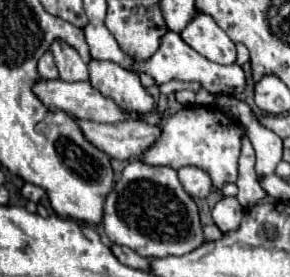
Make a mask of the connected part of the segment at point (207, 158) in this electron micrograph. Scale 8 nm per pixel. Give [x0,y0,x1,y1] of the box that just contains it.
[141,107,245,189]

